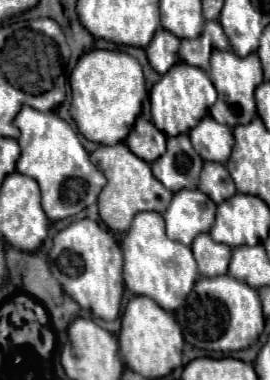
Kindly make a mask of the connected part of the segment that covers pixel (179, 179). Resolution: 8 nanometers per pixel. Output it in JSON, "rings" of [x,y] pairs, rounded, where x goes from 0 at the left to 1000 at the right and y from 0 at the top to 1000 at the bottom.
{"rings":[[[693,353],[619,363],[619,400],[559,426],[574,468],[604,479],[633,505],[678,495],[730,495],[752,421],[722,405]]]}

